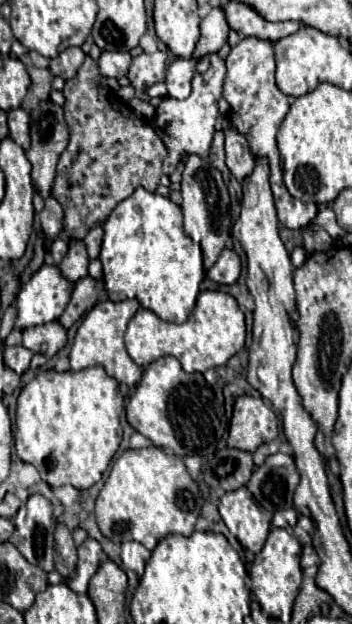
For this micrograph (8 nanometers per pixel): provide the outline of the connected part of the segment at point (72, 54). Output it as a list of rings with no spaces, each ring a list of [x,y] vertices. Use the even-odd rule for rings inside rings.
[[[68,47],[56,59],[50,61],[50,71],[56,77],[72,79],[76,75],[78,67],[84,63],[84,59],[86,59],[86,53],[80,47]]]

